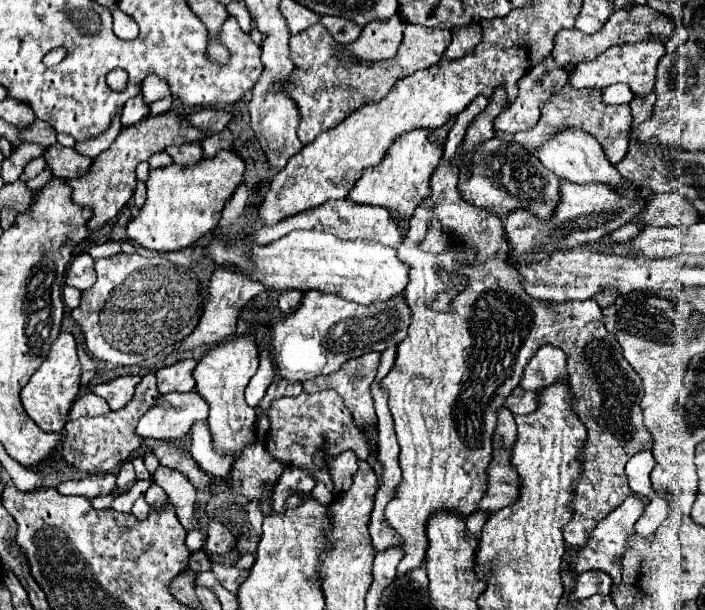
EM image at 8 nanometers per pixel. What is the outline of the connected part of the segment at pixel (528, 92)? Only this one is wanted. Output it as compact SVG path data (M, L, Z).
M552 55L544 61L540 61L536 67L530 69L528 75L524 75L520 81L518 81L518 97L494 119L494 129L496 131L504 131L504 133L518 133L518 131L526 131L526 129L532 129L538 119L540 119L540 103L544 103L546 99L550 99L550 95L554 93L554 89L560 89L564 87L568 81L568 75L564 69L560 69Z

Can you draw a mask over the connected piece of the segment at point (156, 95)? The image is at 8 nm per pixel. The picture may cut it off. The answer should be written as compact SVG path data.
M150 75L142 84L142 94L145 103L150 107L156 99L168 97L170 95L170 87L168 87L168 83L164 79L160 79L156 75Z

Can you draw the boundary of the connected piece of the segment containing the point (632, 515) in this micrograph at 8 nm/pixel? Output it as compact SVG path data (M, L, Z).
M630 495L624 505L620 505L616 511L612 511L608 517L604 517L590 533L588 543L584 547L578 547L576 553L572 551L574 547L566 549L566 555L562 559L562 569L570 569L572 573L584 573L584 571L592 571L592 569L600 569L606 571L614 583L620 583L620 555L624 555L624 547L626 547L626 537L632 535L634 531L634 523L640 519L640 515L644 513L644 503L640 497Z

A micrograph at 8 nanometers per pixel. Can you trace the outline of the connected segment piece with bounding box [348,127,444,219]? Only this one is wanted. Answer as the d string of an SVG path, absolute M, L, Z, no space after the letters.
M422 127L412 129L406 135L400 135L390 145L384 159L362 175L362 179L350 191L348 199L352 199L354 203L388 207L388 211L392 211L392 215L400 215L400 219L410 217L414 209L420 205L420 201L428 197L430 177L436 171L444 151L442 143L436 143L430 139L432 135L434 135L434 129L422 129Z

